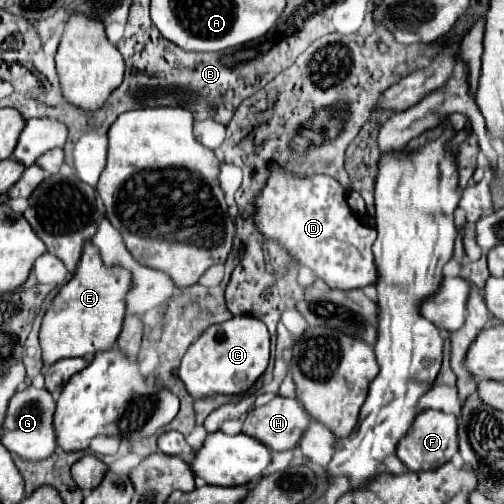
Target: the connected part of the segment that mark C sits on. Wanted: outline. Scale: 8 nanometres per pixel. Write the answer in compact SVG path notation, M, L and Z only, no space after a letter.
M234 316L222 324L212 324L190 344L180 364L180 378L194 398L212 394L238 394L248 390L266 370L270 360L270 334L264 322L252 316Z

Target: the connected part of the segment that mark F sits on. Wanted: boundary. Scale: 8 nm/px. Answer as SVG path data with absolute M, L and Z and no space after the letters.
M426 410L416 416L412 428L408 434L400 440L396 452L398 458L412 470L412 472L422 472L422 470L436 470L442 464L446 464L456 452L458 452L458 418L454 414L444 414L440 410Z

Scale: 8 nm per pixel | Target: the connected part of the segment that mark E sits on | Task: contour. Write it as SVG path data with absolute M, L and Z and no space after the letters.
M92 242L84 246L76 274L54 296L52 306L46 310L42 320L40 348L44 372L62 358L94 356L96 352L106 352L114 346L124 322L124 298L130 290L130 280L130 270L122 266L106 266Z

